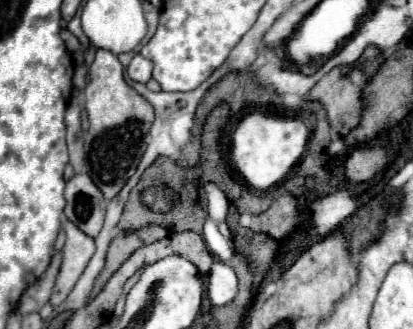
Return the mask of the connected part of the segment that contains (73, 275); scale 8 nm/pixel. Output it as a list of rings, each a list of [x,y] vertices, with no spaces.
[[[66,219],[62,227],[66,231],[66,245],[62,249],[62,265],[60,265],[60,271],[52,289],[52,297],[50,297],[50,303],[54,307],[58,307],[68,297],[68,293],[72,291],[72,287],[76,285],[76,281],[80,279],[82,271],[86,269],[88,261],[92,259],[96,251],[94,239],[82,233],[74,223]]]

